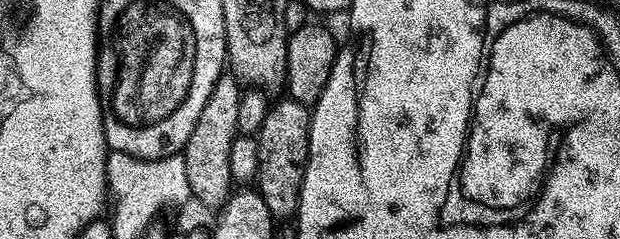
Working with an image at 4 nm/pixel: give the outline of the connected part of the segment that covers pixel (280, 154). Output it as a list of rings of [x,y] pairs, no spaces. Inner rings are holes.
[[[292,99],[284,100],[270,108],[268,115],[263,119],[261,132],[256,136],[259,147],[259,171],[255,189],[261,194],[263,203],[267,203],[274,219],[296,218],[305,165],[309,161],[310,106],[301,105]]]

